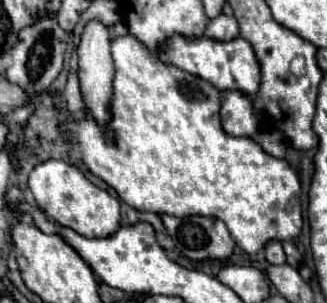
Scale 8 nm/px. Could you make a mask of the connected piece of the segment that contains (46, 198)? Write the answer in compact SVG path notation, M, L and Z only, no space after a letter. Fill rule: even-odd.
M46 160L38 164L30 172L28 188L34 194L40 210L44 210L50 220L68 226L86 238L110 236L120 228L120 202L106 190L94 186L78 168L64 160Z

